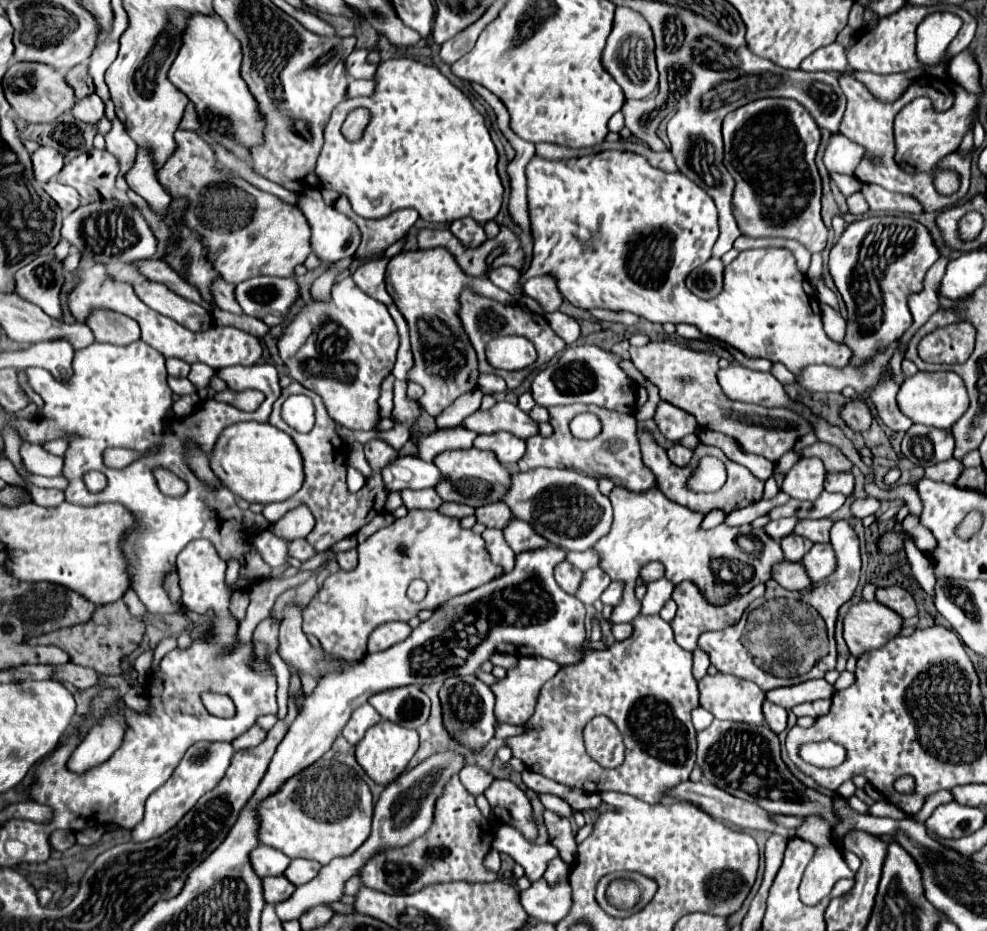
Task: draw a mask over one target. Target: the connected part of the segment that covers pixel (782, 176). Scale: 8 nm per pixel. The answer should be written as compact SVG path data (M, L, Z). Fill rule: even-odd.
M757 99L725 117L725 167L735 179L733 215L741 235L795 239L811 253L825 249L828 228L821 216L821 177L815 165L819 139L817 123L793 99Z

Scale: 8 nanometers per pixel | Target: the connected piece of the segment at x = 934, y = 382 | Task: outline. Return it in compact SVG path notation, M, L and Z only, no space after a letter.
M917 371L911 377L905 377L905 381L899 387L897 393L897 405L903 415L907 415L913 423L933 425L941 429L949 429L969 407L969 397L963 385L963 379L953 371Z

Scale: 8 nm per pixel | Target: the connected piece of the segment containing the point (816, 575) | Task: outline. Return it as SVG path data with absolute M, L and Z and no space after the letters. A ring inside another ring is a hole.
M813 545L813 549L803 557L801 563L805 565L807 575L813 583L827 579L837 565L831 545Z

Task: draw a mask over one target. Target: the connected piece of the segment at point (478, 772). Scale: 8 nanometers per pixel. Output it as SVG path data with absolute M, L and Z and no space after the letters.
M475 765L463 767L461 773L459 773L459 779L461 779L461 783L465 785L465 789L467 789L469 793L473 793L475 797L481 795L481 793L491 785L491 781L493 781L493 777L491 777L487 771L483 771L483 769L475 767Z

